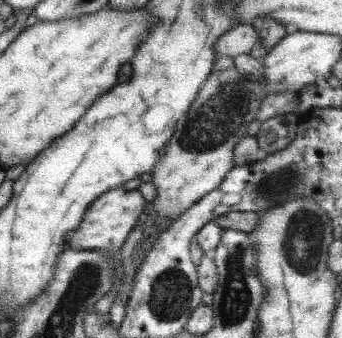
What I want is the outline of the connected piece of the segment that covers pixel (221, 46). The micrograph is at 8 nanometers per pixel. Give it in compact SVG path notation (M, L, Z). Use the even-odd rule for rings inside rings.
M239 25L220 35L214 44L215 56L234 56L248 54L252 47L260 45L259 36L251 25Z

